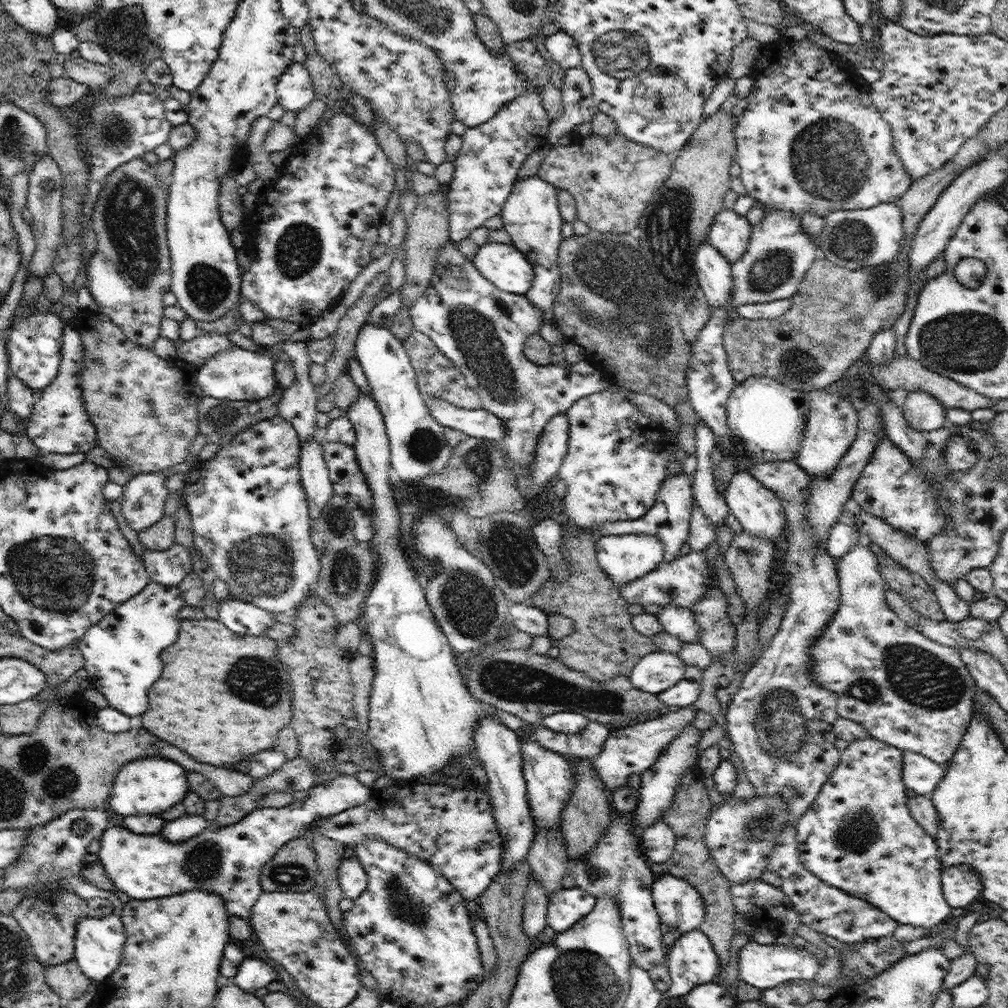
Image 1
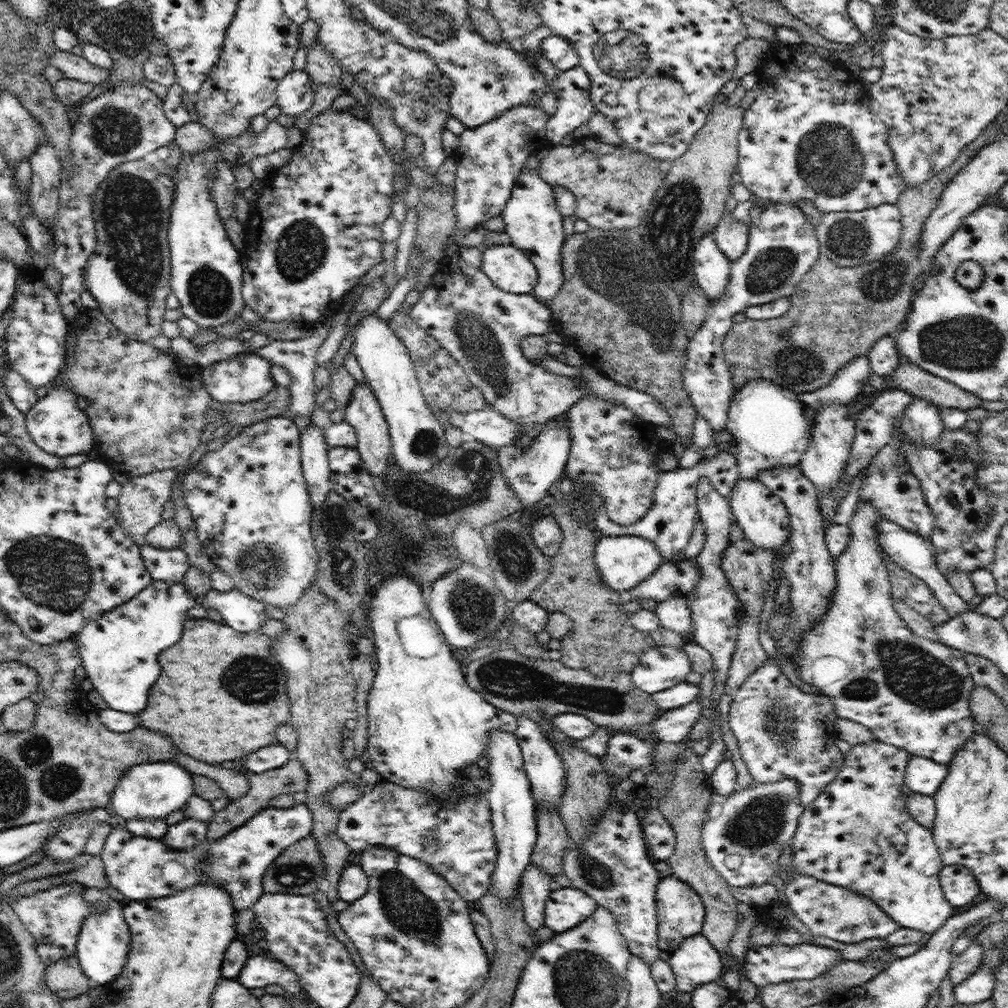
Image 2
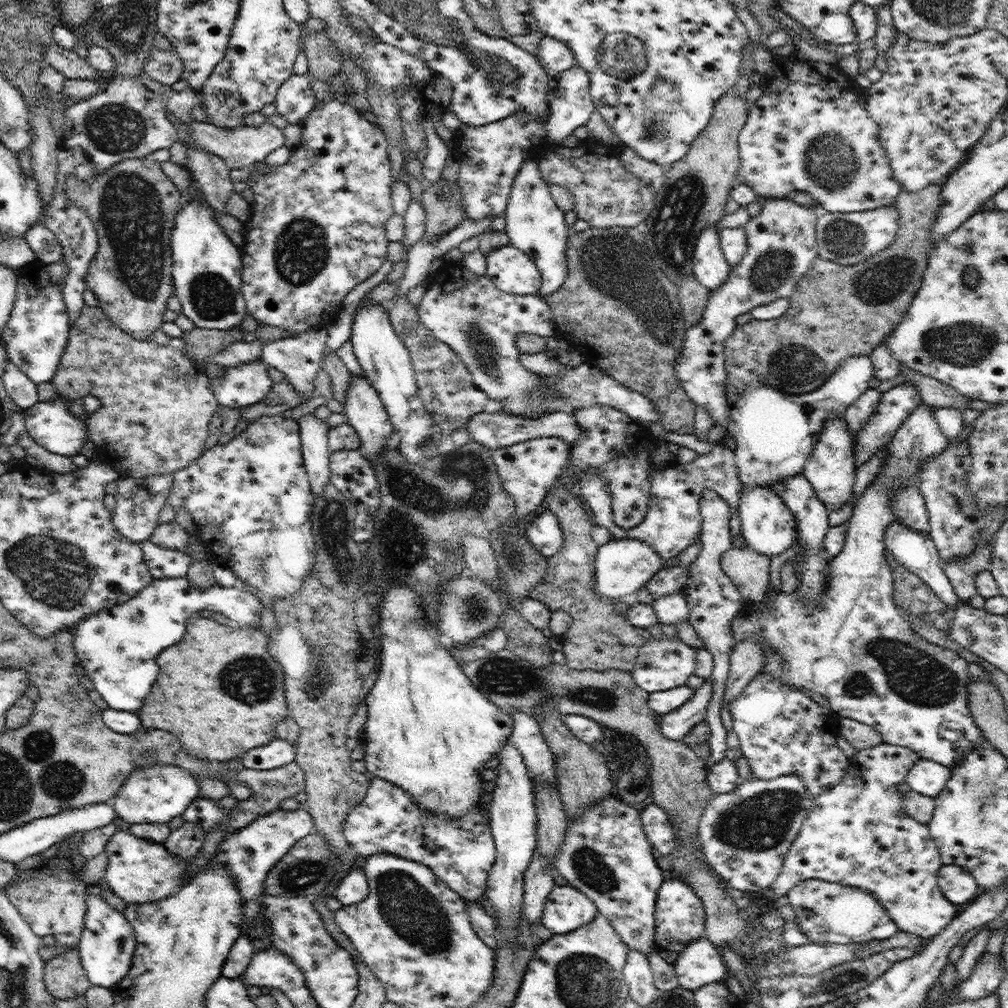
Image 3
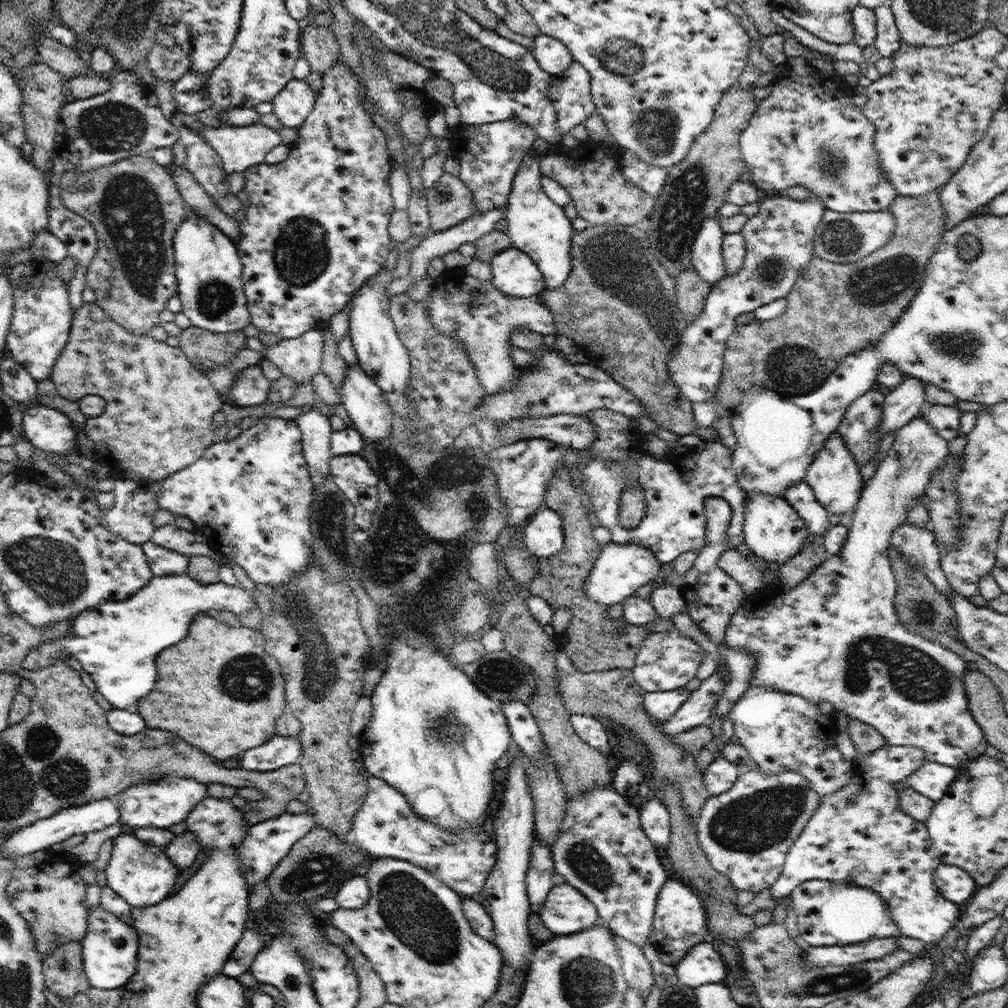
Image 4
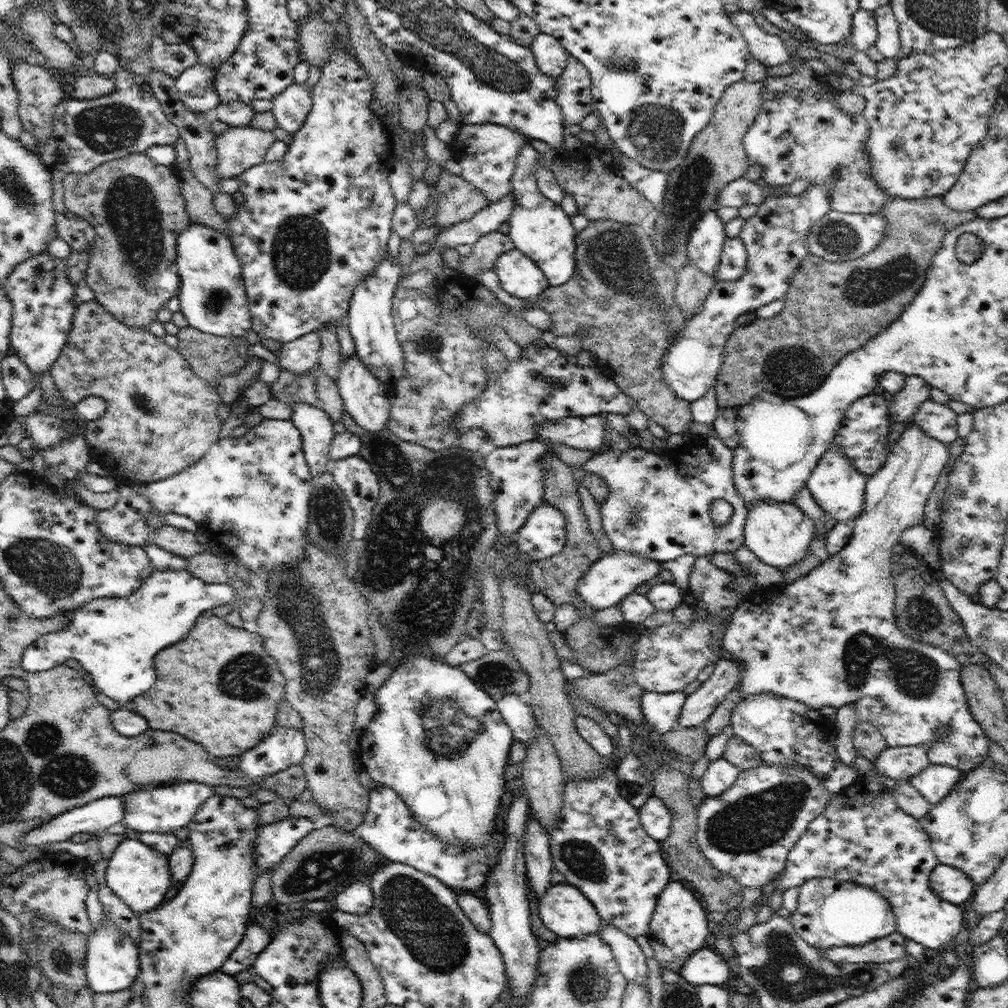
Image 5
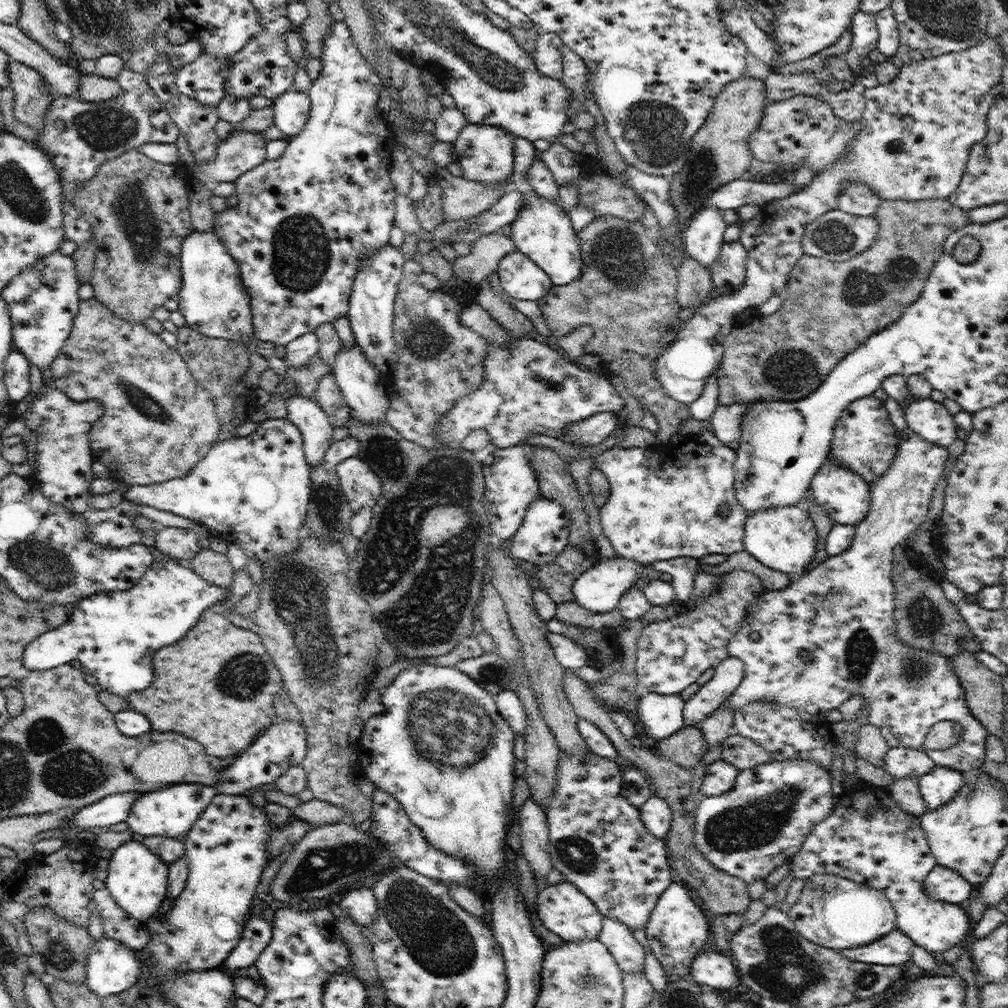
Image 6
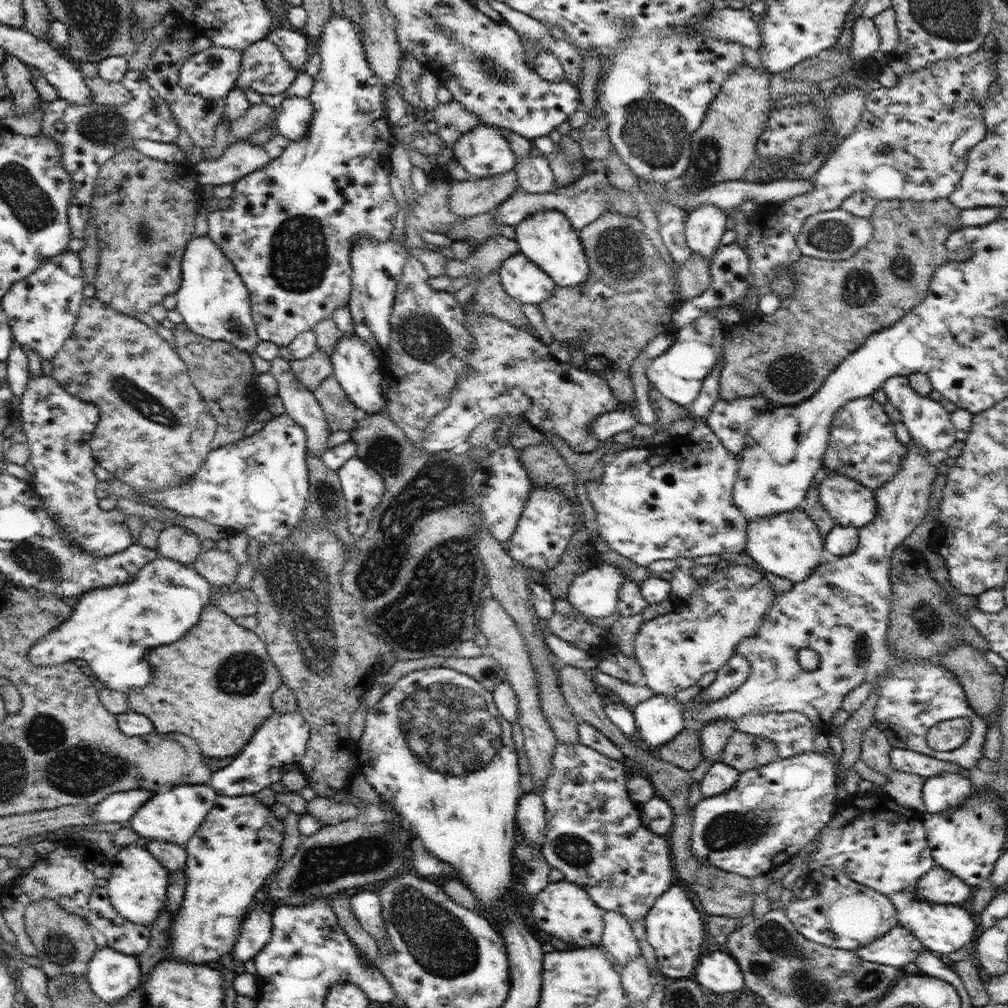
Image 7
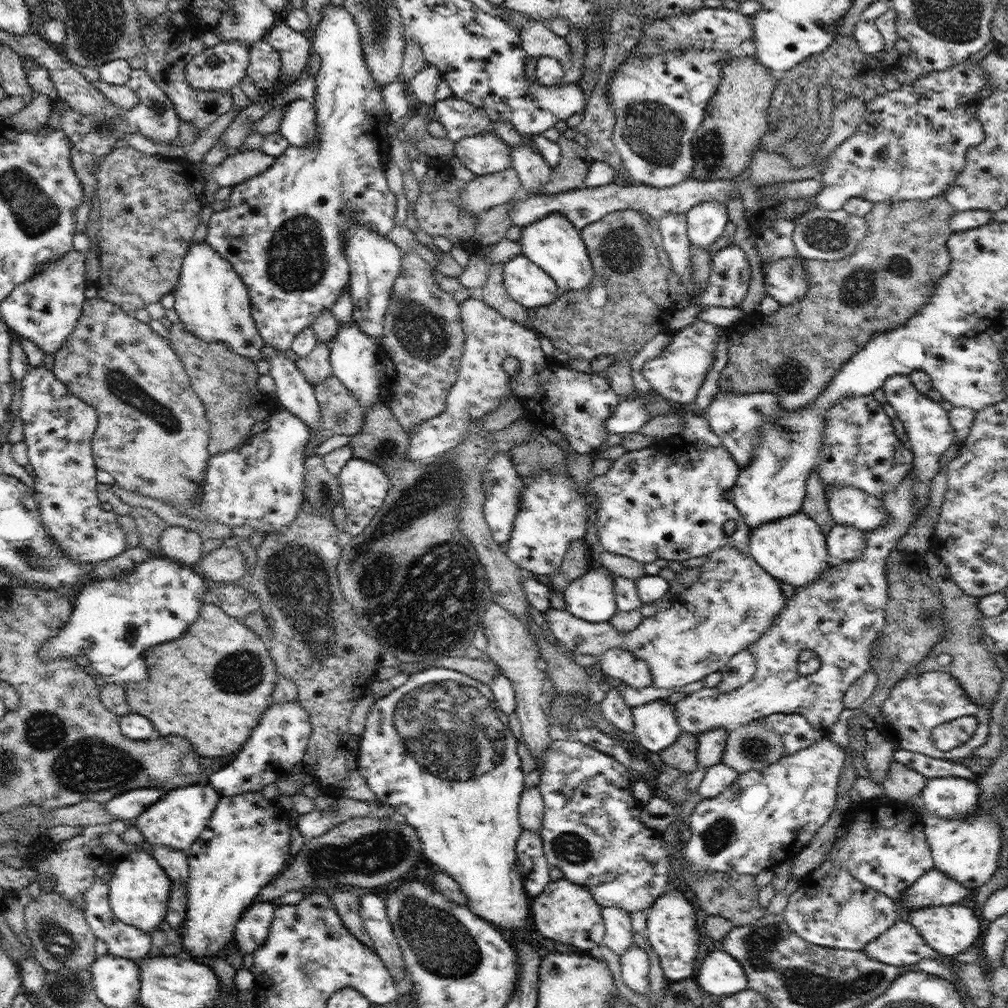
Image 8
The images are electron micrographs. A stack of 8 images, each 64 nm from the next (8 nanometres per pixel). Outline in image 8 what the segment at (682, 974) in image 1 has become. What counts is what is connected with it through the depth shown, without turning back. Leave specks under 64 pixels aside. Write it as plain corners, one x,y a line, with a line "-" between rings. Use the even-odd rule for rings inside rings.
726,951
709,952
694,977
706,996
733,995
748,986
746,973
740,963

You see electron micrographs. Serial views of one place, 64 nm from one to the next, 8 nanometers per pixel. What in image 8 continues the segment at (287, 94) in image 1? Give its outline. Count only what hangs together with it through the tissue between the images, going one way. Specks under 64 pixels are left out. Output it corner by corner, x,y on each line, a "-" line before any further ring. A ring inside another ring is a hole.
296,100
286,104
279,132
290,145
309,146
317,142
316,126
317,110
314,104
307,101

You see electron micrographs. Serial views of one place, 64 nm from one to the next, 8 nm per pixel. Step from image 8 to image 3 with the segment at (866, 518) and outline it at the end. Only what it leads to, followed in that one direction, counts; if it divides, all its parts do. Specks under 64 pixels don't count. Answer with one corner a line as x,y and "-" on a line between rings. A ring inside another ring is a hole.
837,416
822,427
822,433
818,435
818,443
804,465
803,475
808,479
817,497
826,505
828,511
842,508
852,498
857,469
854,446
855,442
848,431
845,419

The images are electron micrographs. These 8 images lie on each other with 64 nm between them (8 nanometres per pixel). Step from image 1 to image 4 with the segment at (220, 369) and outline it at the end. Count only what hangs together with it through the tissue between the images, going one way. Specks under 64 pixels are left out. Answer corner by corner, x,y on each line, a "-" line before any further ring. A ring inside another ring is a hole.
260,364
251,365
239,373
230,389
228,404
232,406
256,406
267,401
271,381
264,377

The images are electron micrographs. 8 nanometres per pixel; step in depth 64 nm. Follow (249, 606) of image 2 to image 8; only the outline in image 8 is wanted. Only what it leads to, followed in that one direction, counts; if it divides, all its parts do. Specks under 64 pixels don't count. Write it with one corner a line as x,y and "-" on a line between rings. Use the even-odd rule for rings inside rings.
162,555
137,564
124,578
106,578
82,586
72,597
73,611
71,619
41,648
39,655
44,660
68,659
85,654
91,666
105,676
108,684
125,686
128,682
142,682
148,674
144,654
148,648
162,642
180,638
186,628
198,618
208,583
191,566
186,566

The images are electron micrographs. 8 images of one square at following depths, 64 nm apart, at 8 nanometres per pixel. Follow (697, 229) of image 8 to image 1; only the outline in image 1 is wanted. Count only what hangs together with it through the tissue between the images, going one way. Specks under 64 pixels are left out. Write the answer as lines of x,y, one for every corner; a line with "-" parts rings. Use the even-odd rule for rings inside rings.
704,241
694,255
695,273
707,304
713,309
722,308
734,295
731,262
722,253

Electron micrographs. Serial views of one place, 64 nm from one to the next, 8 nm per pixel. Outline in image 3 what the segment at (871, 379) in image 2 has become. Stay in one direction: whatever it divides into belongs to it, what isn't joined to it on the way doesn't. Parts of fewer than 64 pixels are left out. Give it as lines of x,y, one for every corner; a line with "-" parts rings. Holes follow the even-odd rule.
912,371
907,376
906,383
912,383
918,389
923,404
932,408
952,407
963,411
968,408
968,403
972,400
960,394
953,386
948,386
926,375

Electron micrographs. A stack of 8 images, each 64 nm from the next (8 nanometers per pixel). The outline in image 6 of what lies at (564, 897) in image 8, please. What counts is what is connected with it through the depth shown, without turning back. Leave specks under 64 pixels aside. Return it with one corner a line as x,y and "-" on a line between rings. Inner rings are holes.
568,881
547,885
540,889
536,900
536,912
542,924
558,934
562,940
594,940
599,938
603,927
603,916
593,902
577,886

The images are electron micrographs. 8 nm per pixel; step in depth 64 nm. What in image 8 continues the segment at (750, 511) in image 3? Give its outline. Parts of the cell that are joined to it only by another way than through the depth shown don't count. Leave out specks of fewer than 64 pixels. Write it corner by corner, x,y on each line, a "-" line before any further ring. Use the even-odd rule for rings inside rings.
802,511
751,528
747,551
774,579
793,587
810,585
829,569
826,536
821,526

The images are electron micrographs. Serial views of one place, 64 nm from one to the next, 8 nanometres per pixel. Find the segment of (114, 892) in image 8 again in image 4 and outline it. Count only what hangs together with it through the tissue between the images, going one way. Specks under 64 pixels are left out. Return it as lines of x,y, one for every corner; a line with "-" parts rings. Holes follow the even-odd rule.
130,830
124,831
114,838
114,849
111,859
105,868
107,885
119,894
130,907
153,906
162,902
174,888
176,878
180,875
170,857
160,847
143,842
133,836

